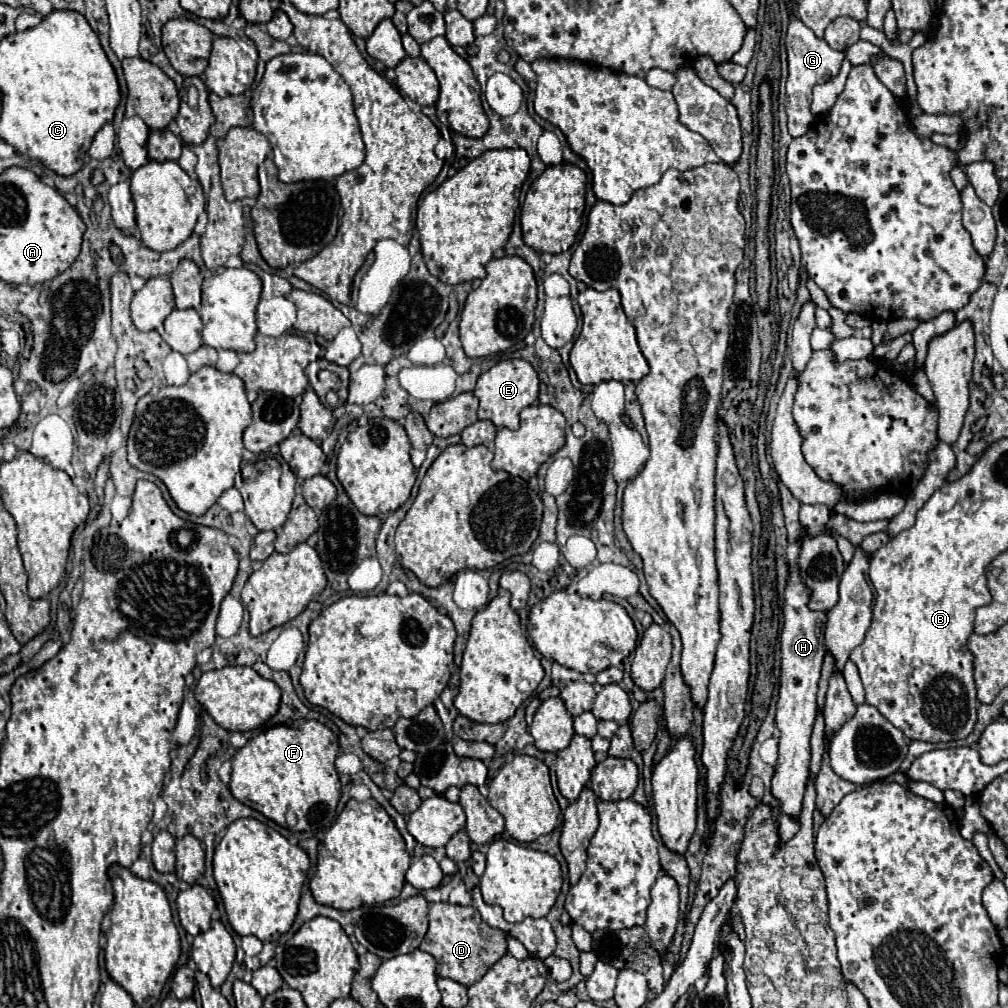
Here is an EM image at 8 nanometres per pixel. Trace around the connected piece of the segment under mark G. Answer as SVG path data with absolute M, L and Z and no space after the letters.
M796 16L792 18L786 34L786 50L788 50L788 66L790 74L786 80L786 114L788 114L788 132L796 136L804 136L814 122L808 122L808 108L812 102L812 88L816 84L824 84L832 76L838 74L840 64L844 60L844 52L832 50L824 38L814 36L810 28L806 28Z

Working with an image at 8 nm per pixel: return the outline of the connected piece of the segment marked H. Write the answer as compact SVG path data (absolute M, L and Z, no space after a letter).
M792 572L786 586L784 602L784 626L780 634L782 650L782 674L780 674L780 698L776 702L776 728L780 730L778 738L778 762L772 776L772 796L780 804L780 812L800 820L804 788L808 782L808 764L810 764L810 734L816 718L816 692L820 680L820 668L824 660L824 612L812 612L808 604L810 590L800 582L798 572Z

